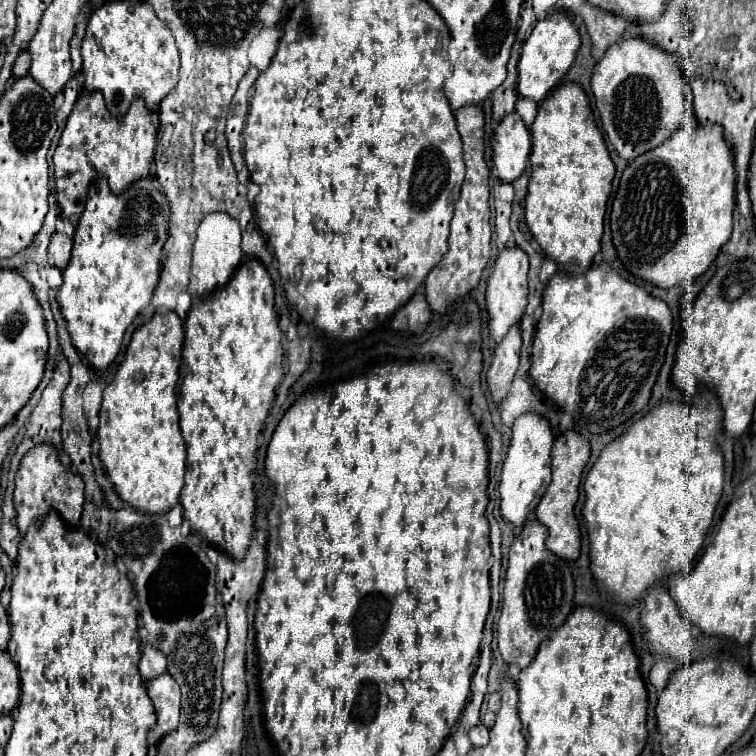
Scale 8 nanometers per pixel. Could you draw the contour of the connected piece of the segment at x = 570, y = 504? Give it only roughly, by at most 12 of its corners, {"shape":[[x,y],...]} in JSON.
{"shape":[[561,433],[551,449],[553,481],[535,517],[545,545],[575,561],[575,503],[589,443]]}

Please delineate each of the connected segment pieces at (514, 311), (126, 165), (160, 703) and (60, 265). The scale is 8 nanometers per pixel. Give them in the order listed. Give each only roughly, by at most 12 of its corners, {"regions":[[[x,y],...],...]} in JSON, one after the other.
{"regions":[[[499,251],[485,301],[495,345],[521,323],[529,261]],[[83,93],[53,155],[61,217],[89,187],[149,177],[157,127],[141,99],[119,121]],[[169,673],[145,687],[157,711],[153,735],[177,729],[179,685]],[[55,233],[49,255],[57,269],[65,269],[73,241],[65,233]]]}

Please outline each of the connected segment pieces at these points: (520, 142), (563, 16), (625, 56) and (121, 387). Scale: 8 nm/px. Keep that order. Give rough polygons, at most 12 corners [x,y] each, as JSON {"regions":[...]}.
{"regions":[[[509,113],[499,121],[491,151],[501,181],[527,169],[531,139]],[[567,13],[539,21],[517,91],[541,103],[567,75],[579,33]],[[623,39],[595,65],[601,127],[621,159],[687,123],[679,59]],[[141,325],[99,411],[99,459],[147,513],[179,501],[185,329]]]}

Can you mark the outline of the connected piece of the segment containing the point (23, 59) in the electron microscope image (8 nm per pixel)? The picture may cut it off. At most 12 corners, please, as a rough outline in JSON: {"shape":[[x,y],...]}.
{"shape":[[21,51],[15,61],[13,77],[21,79],[29,73],[29,53]]}

